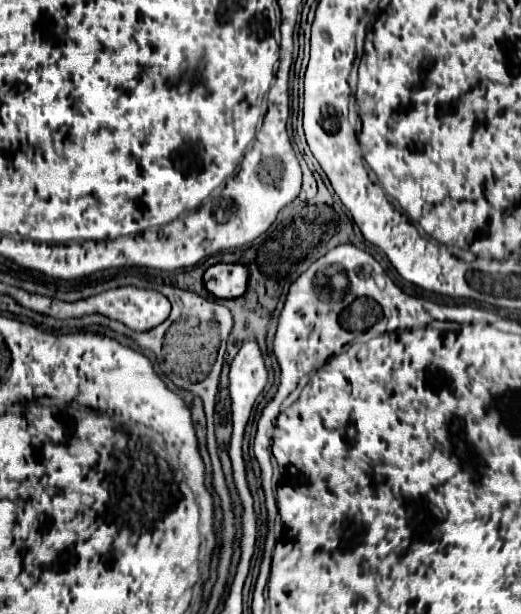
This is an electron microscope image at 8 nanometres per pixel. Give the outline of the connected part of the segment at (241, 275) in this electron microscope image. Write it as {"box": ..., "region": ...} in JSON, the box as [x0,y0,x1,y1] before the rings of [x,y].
{"box":[203,264,247,298],"region":[[[213,264],[205,270],[203,284],[215,298],[239,298],[247,288],[247,268],[241,264]]]}

